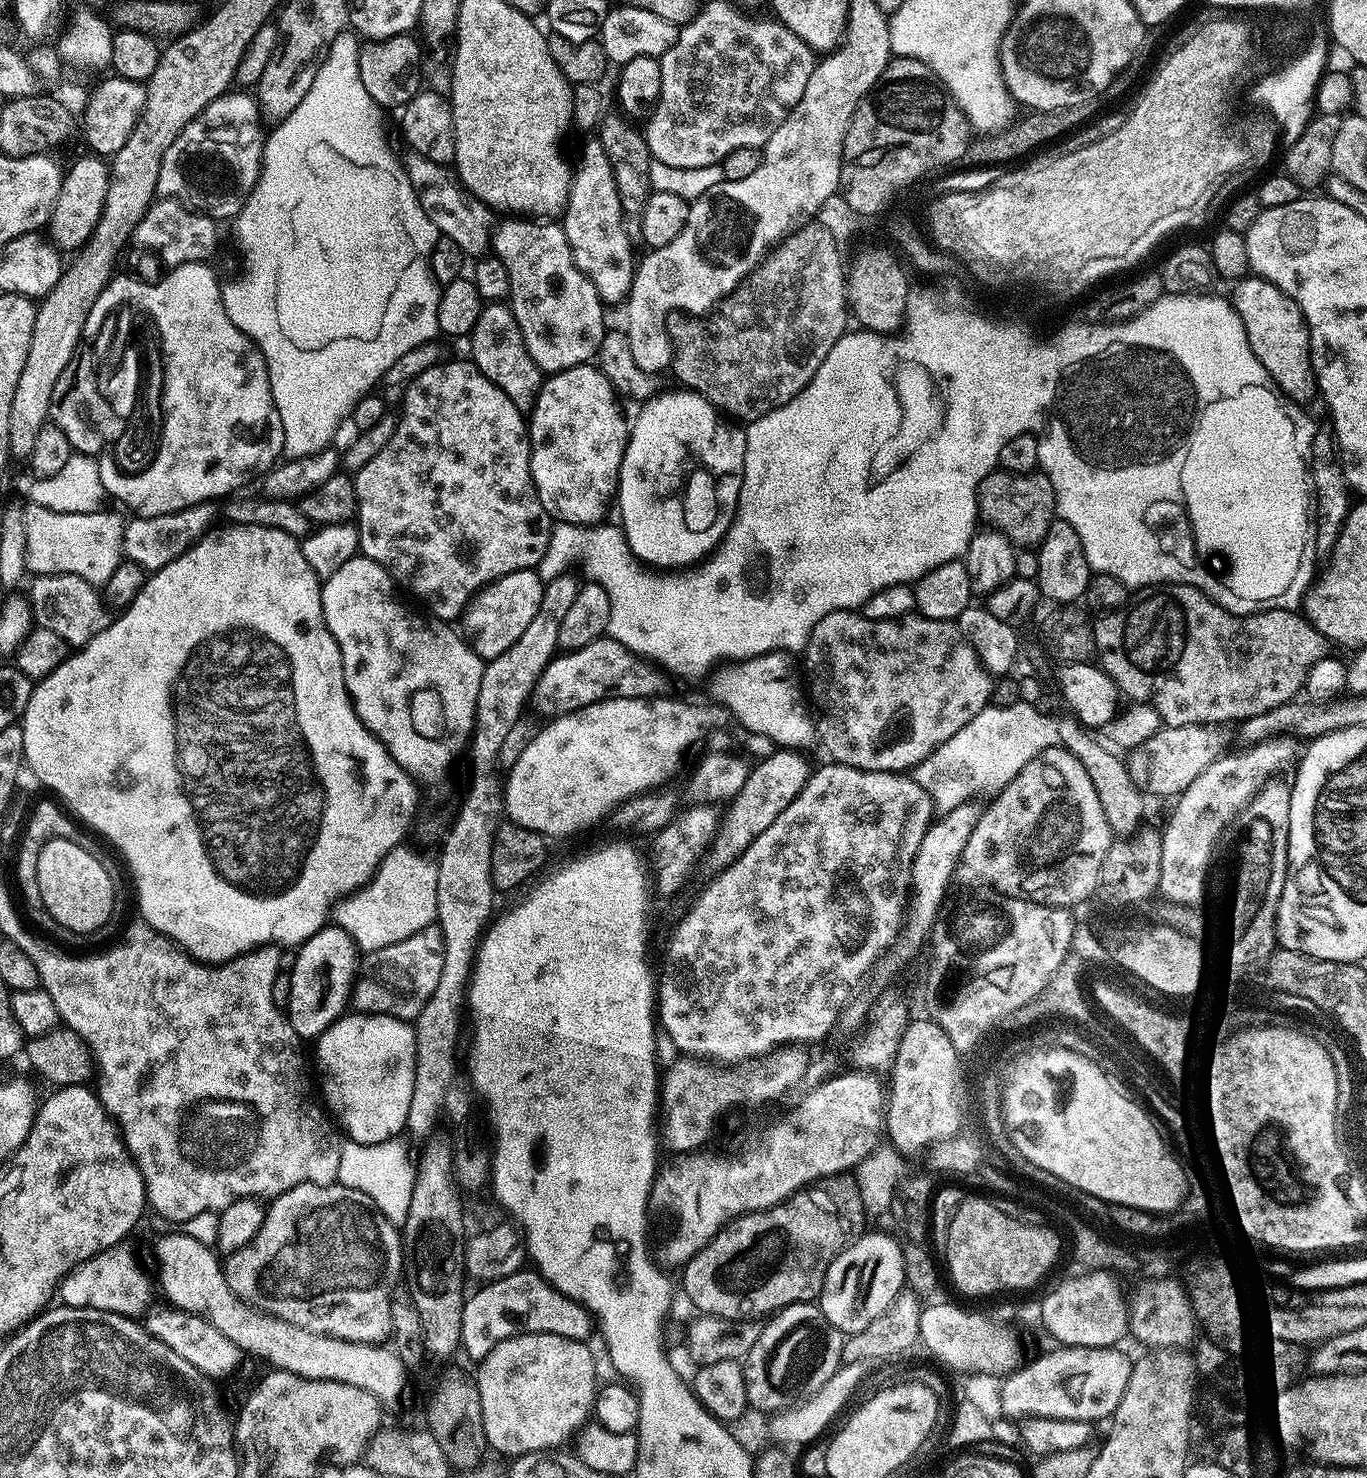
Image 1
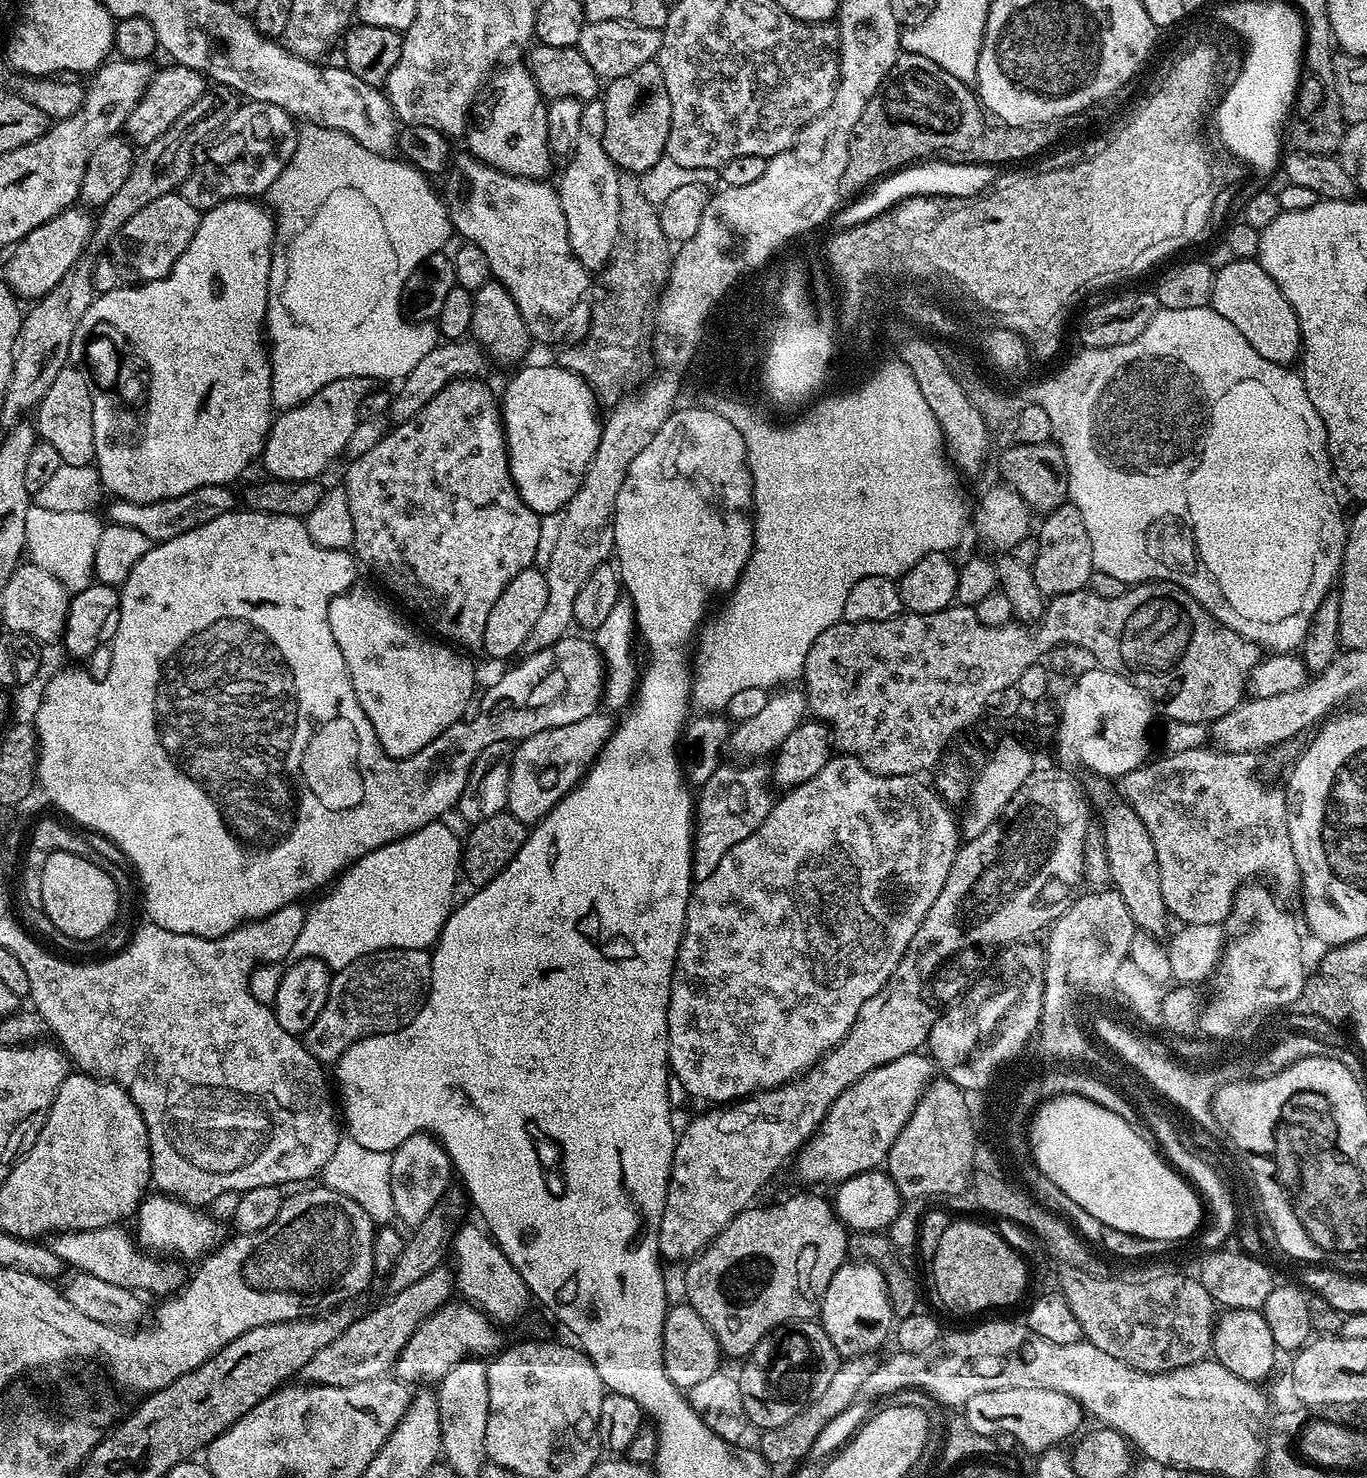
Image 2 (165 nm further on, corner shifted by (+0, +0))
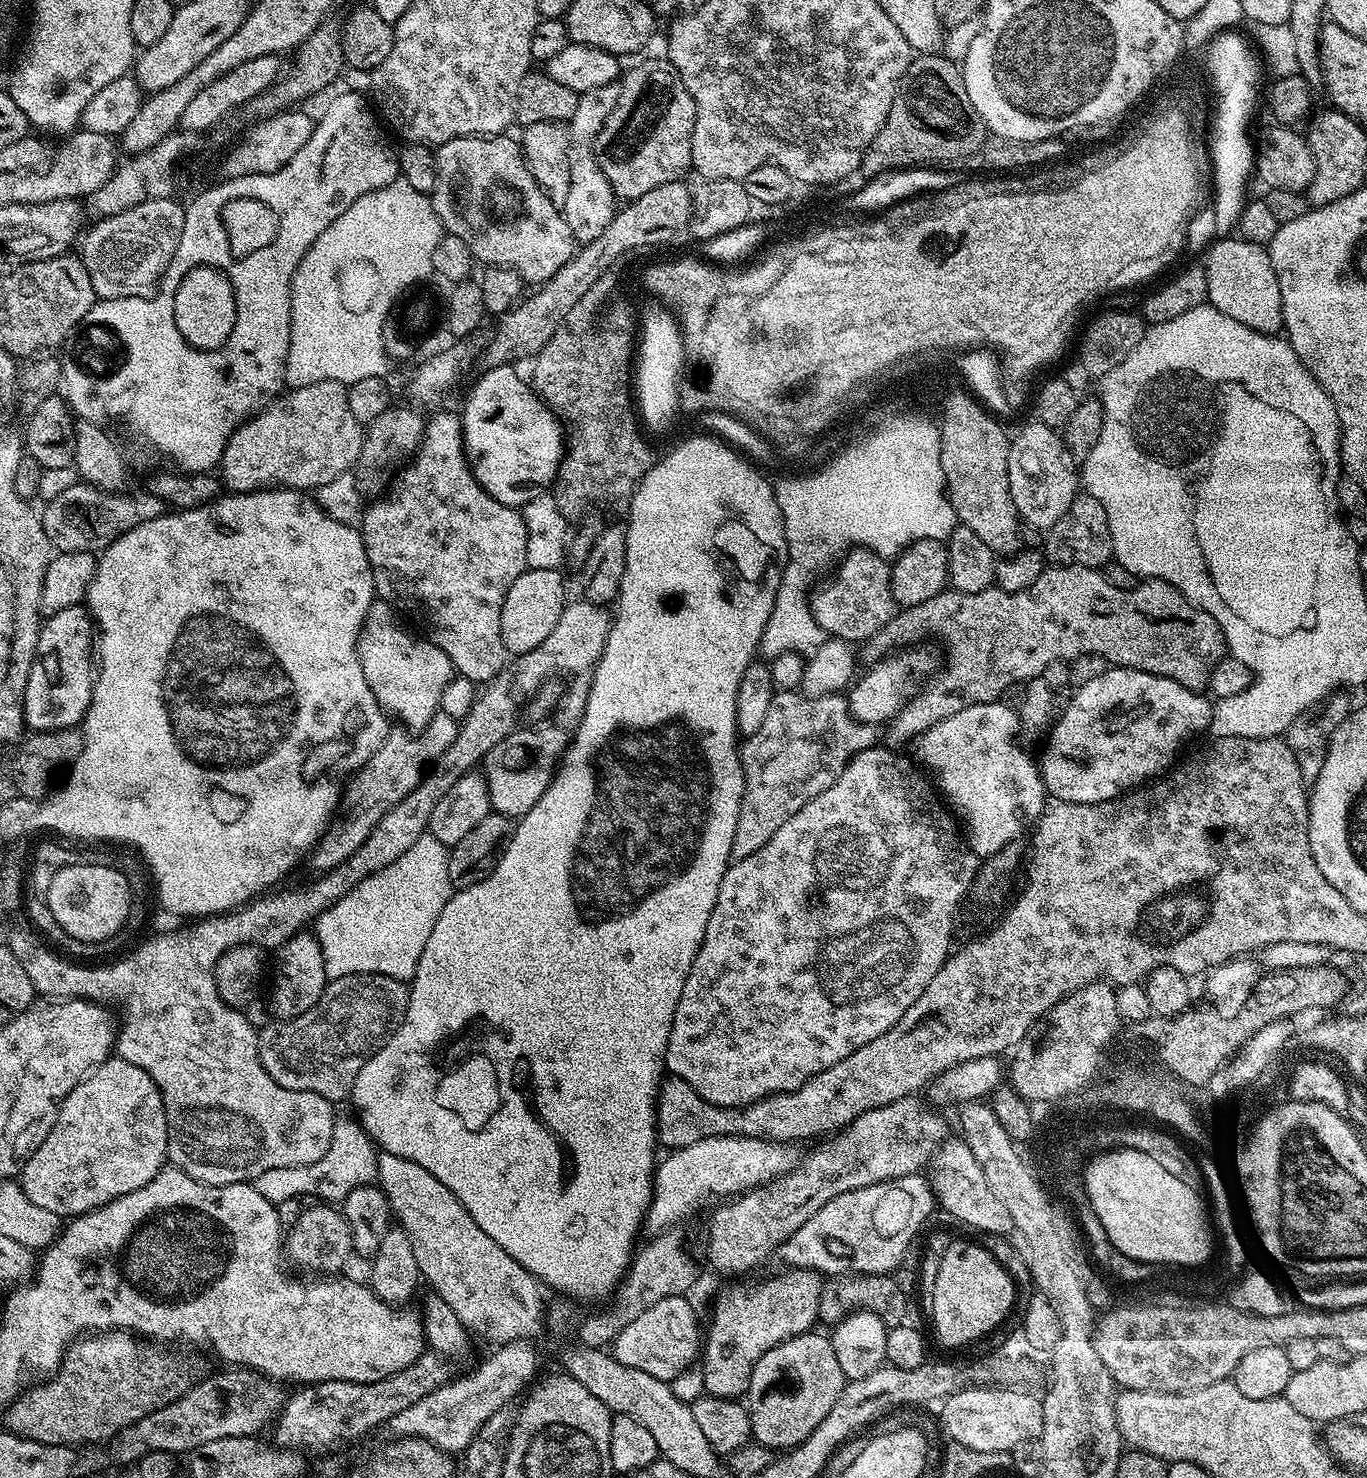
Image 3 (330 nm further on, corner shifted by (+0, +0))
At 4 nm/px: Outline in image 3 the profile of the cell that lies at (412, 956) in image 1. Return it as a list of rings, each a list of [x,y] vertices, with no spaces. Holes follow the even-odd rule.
[[[377,972],[329,980],[322,998],[306,1014],[259,1029],[260,1061],[266,1074],[286,1090],[306,1090],[333,1102],[347,1101],[358,1070],[400,1029],[408,1009],[408,990],[405,981]]]

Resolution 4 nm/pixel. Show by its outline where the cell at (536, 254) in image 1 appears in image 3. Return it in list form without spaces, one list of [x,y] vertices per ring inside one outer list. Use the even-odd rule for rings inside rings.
[[[508,134],[498,136],[463,136],[462,138],[454,138],[450,142],[439,145],[435,149],[436,153],[436,181],[434,182],[434,190],[430,194],[432,208],[436,211],[436,217],[440,220],[441,229],[447,235],[462,238],[462,242],[466,242],[466,246],[470,246],[473,257],[477,261],[481,260],[481,265],[495,266],[498,268],[513,268],[516,273],[524,279],[525,285],[539,286],[553,280],[558,274],[558,270],[562,270],[562,266],[566,266],[566,262],[570,262],[570,258],[577,251],[578,245],[576,239],[570,234],[570,226],[566,226],[564,221],[564,213],[552,199],[546,195],[538,186],[538,182],[534,178],[534,174],[528,169],[528,163],[524,160],[524,153],[521,145],[516,144],[508,137]]]

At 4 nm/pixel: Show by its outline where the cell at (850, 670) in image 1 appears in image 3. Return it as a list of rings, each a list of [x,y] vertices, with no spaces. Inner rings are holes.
[[[1062,564],[1059,566],[1045,567],[1044,573],[1033,582],[1032,585],[1026,586],[1025,589],[1018,590],[1014,593],[1008,593],[1006,590],[993,586],[986,590],[978,590],[978,594],[966,594],[965,592],[948,591],[939,592],[934,598],[930,598],[927,602],[918,602],[918,606],[910,606],[909,608],[900,608],[896,615],[890,618],[890,622],[886,622],[886,626],[882,626],[882,630],[878,630],[878,634],[874,634],[870,641],[873,657],[880,658],[885,654],[891,653],[893,650],[899,650],[905,646],[919,644],[925,638],[924,636],[937,636],[941,640],[943,651],[948,654],[948,665],[943,665],[942,670],[937,671],[936,675],[924,685],[923,689],[918,691],[895,716],[892,717],[887,725],[888,736],[893,740],[891,743],[904,744],[915,741],[926,730],[930,730],[930,726],[934,726],[938,722],[942,722],[946,718],[950,718],[954,714],[958,714],[958,710],[966,710],[966,706],[974,706],[975,704],[990,704],[999,701],[1004,695],[1004,691],[1012,684],[1024,684],[1026,676],[1020,672],[1012,672],[1012,664],[1016,668],[1036,668],[1037,673],[1044,673],[1046,666],[1050,666],[1050,662],[1055,660],[1072,661],[1078,655],[1101,655],[1102,658],[1112,666],[1117,668],[1133,668],[1134,670],[1142,670],[1149,672],[1155,676],[1162,678],[1170,678],[1174,682],[1178,682],[1187,688],[1204,690],[1208,688],[1208,679],[1212,676],[1214,666],[1218,666],[1218,662],[1226,654],[1226,645],[1224,635],[1218,626],[1218,622],[1214,622],[1214,618],[1210,618],[1210,614],[1206,614],[1206,610],[1202,610],[1197,604],[1192,604],[1181,594],[1176,587],[1165,580],[1153,580],[1151,578],[1141,579],[1130,590],[1118,590],[1118,586],[1110,586],[1110,582],[1106,582],[1103,571],[1099,568],[1087,568],[1086,566],[1078,566],[1077,564]]]

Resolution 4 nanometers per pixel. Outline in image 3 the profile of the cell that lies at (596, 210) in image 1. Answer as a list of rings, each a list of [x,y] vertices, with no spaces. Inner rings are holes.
[[[619,83],[598,86],[598,90],[586,90],[580,93],[578,106],[574,109],[572,119],[567,121],[570,137],[570,191],[566,193],[566,202],[562,206],[566,226],[570,226],[570,234],[577,245],[583,246],[594,242],[606,226],[616,217],[618,198],[596,161],[592,149],[592,141],[598,138],[606,118],[614,106],[618,106]]]

